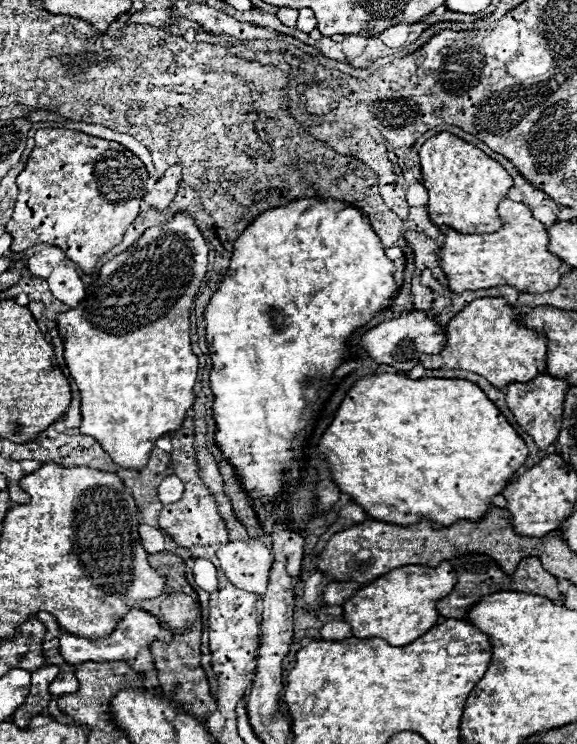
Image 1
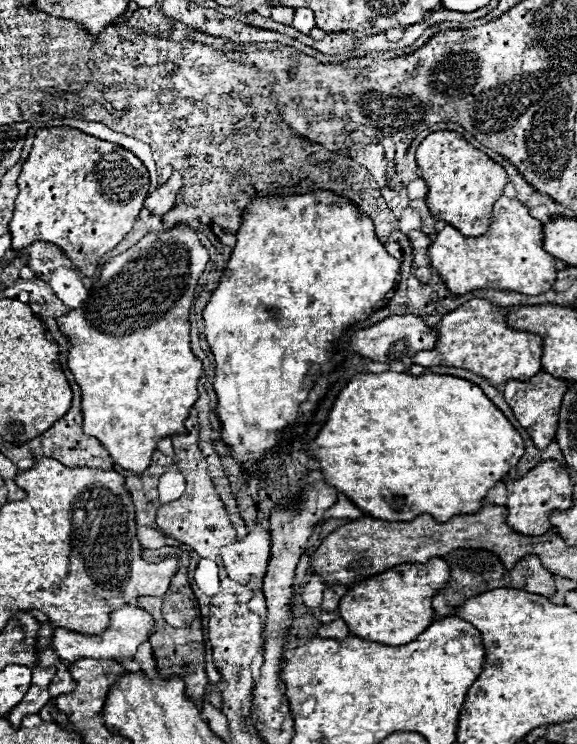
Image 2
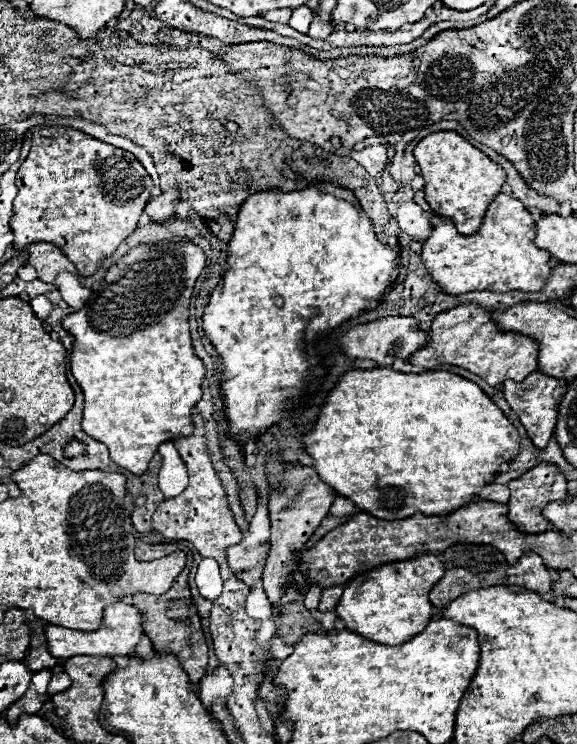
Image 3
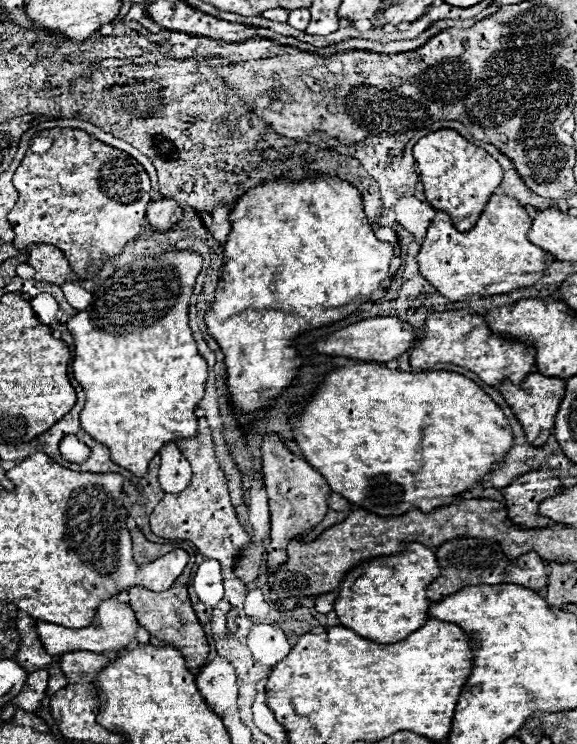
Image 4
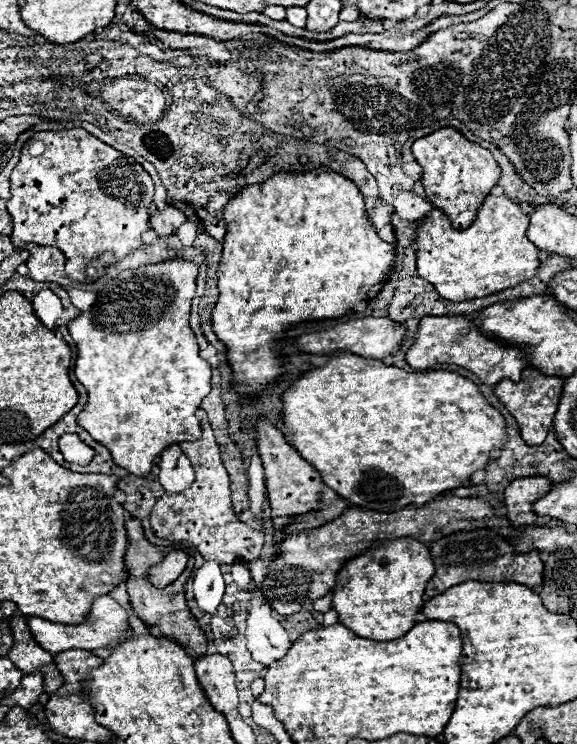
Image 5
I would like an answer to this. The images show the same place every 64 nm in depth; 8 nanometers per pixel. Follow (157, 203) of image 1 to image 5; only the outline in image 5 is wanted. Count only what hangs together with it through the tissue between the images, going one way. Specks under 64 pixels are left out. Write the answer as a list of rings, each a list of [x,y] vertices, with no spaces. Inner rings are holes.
[[[168,206],[166,210],[156,210],[152,214],[152,230],[156,232],[156,236],[160,238],[168,238],[168,236],[174,236],[180,228],[180,224],[186,222],[186,216],[176,210],[174,206]]]

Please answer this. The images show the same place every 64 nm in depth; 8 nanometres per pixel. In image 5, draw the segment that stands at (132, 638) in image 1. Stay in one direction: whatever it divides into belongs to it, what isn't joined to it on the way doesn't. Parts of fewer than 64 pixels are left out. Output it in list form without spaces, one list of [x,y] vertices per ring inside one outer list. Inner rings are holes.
[[[108,594],[98,596],[92,602],[92,608],[88,612],[88,616],[84,618],[82,624],[76,626],[68,626],[68,624],[58,624],[58,622],[50,622],[44,618],[36,618],[36,616],[28,616],[28,630],[32,632],[34,640],[48,652],[58,654],[64,650],[72,650],[72,648],[82,648],[82,650],[96,650],[96,648],[106,648],[110,644],[118,644],[120,640],[126,640],[126,634],[130,630],[128,626],[128,612]]]

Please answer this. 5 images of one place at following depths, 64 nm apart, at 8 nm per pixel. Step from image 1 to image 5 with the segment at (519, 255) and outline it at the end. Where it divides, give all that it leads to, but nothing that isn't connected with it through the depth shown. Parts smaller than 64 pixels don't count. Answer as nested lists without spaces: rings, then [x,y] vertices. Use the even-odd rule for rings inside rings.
[[[488,194],[478,208],[474,222],[464,230],[452,228],[446,214],[434,208],[416,226],[418,274],[434,284],[440,296],[452,302],[482,298],[514,288],[520,280],[534,276],[540,264],[538,248],[526,238],[526,228],[528,216],[520,210],[518,202],[508,196]]]

